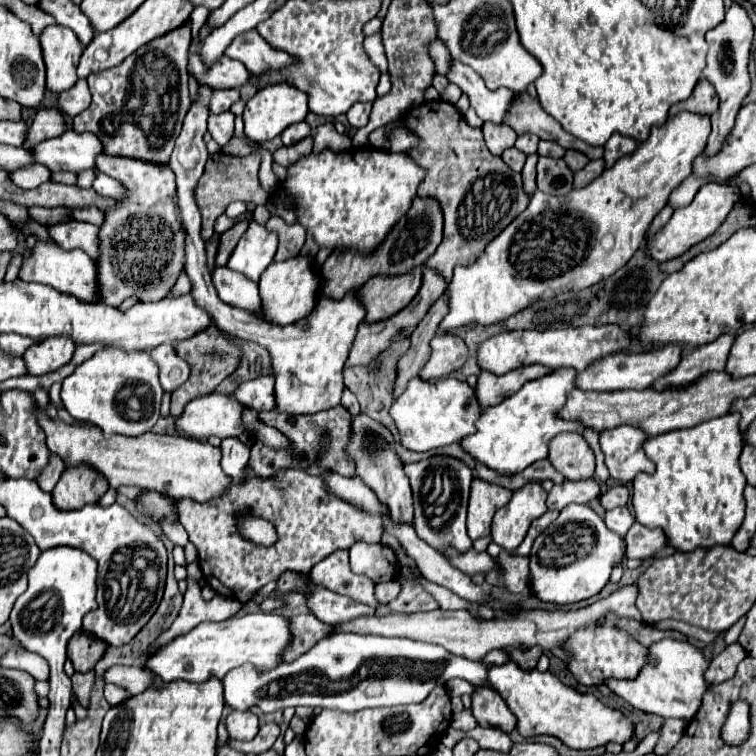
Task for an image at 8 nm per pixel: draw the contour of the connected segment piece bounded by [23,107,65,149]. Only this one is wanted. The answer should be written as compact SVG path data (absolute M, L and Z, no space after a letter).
M55 107L39 109L33 123L31 123L31 127L29 127L27 139L23 141L23 147L33 149L41 141L57 137L63 131L65 131L65 121L63 121L63 115L61 115L59 109L55 109Z

